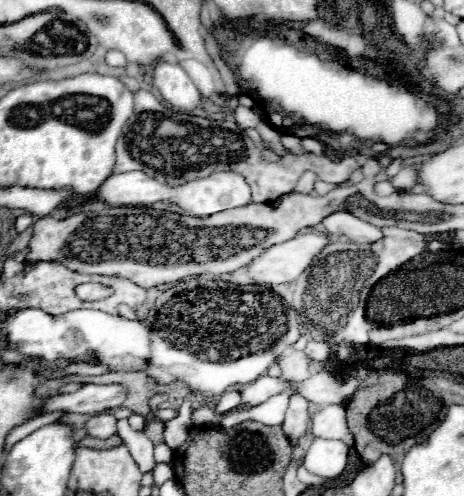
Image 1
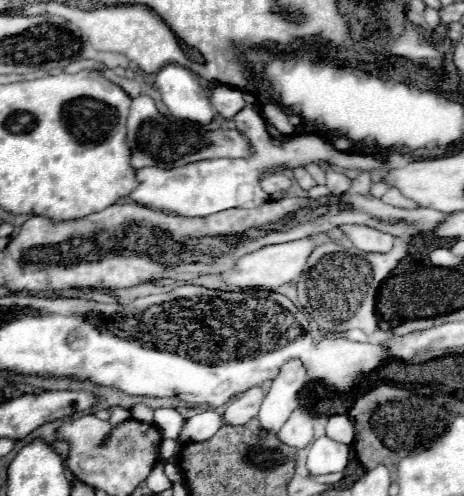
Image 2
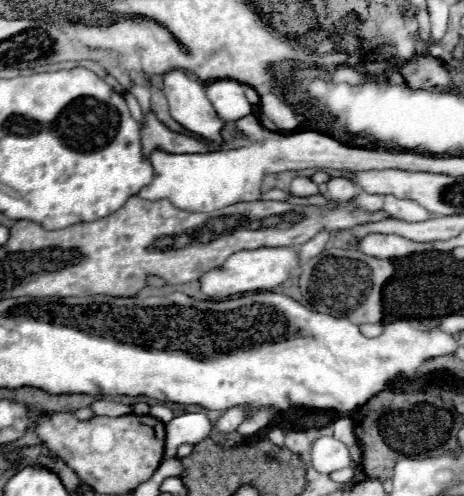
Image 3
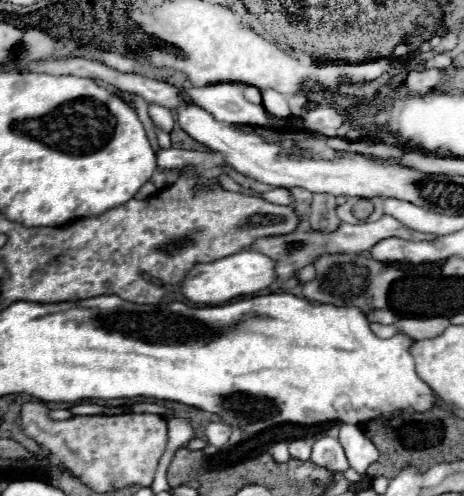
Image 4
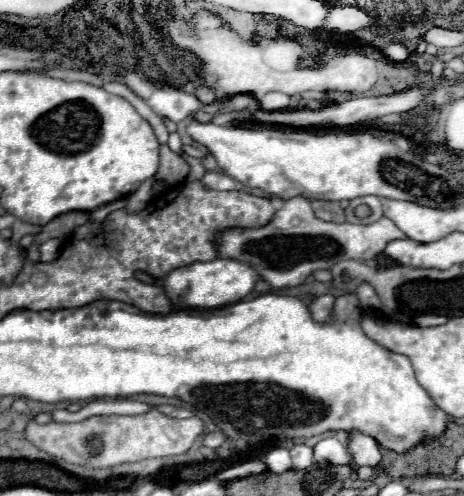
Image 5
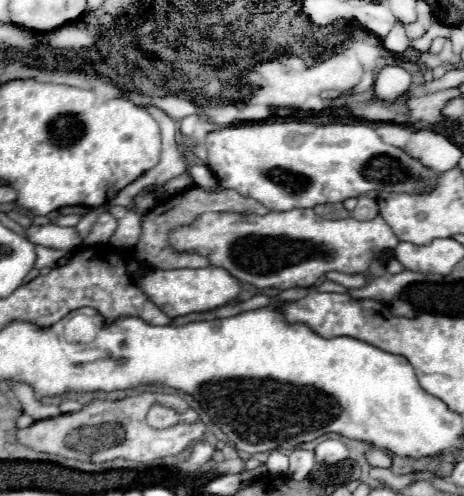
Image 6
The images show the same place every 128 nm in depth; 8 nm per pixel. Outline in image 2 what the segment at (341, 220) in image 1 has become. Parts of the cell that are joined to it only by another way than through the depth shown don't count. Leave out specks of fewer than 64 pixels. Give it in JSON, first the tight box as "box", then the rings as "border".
{"box":[338,224,394,252],"border":[[[342,224],[338,226],[348,238],[350,242],[362,250],[362,252],[388,252],[392,248],[394,236],[380,232],[376,228],[370,226],[360,226],[360,224]]]}

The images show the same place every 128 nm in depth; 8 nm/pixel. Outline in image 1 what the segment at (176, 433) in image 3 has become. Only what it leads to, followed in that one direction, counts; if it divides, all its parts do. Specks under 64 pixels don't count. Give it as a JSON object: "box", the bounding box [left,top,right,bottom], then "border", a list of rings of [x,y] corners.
{"box":[216,392,242,412],"border":[[[224,392],[222,394],[222,400],[218,402],[218,406],[216,406],[216,410],[218,412],[226,412],[226,410],[230,410],[230,408],[234,408],[236,404],[240,404],[240,400],[242,400],[242,396],[240,396],[240,392]]]}

